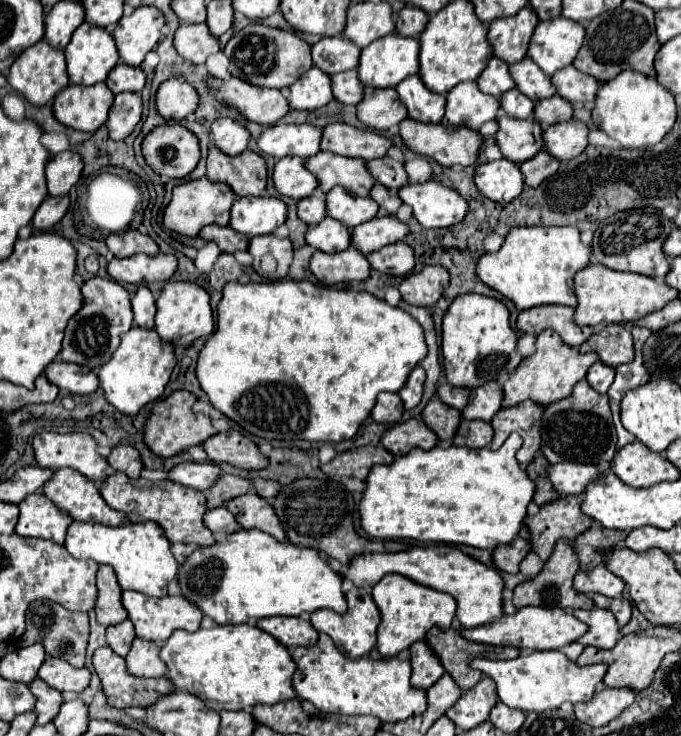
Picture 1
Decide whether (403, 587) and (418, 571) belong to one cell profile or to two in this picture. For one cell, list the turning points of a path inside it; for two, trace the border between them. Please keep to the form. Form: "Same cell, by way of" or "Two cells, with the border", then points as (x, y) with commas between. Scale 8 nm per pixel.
Two cells, with the border (372, 587), (384, 576), (391, 573), (407, 576), (414, 582), (419, 582), (434, 590), (441, 590), (451, 594), (457, 602), (455, 616)

